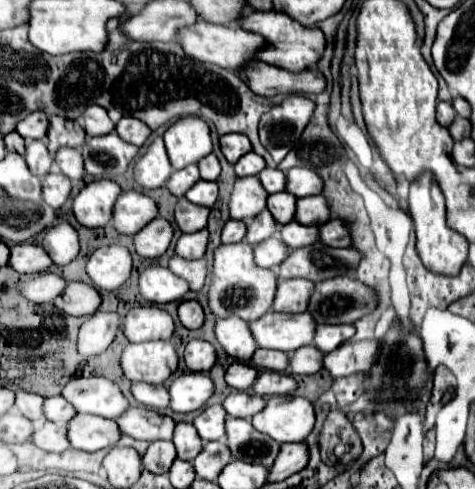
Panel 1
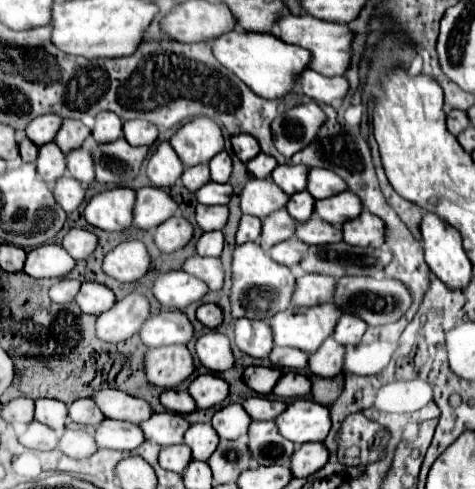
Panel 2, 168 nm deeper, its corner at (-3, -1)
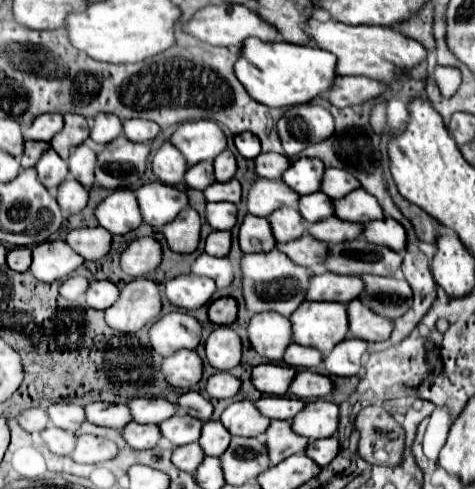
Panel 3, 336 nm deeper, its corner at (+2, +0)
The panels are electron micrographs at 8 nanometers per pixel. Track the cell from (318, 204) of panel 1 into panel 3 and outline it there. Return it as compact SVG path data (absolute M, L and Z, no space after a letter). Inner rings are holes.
M358 187L356 191L352 191L350 195L346 195L342 199L336 199L334 201L334 215L338 219L362 223L362 225L368 223L370 219L384 217L376 199L372 199L372 195L366 193L362 187Z

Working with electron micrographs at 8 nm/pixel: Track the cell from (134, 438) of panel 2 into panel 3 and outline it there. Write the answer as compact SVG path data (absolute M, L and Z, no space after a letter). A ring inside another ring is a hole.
M134 421L128 423L128 427L124 427L120 433L132 449L150 449L160 439L158 425L140 425Z

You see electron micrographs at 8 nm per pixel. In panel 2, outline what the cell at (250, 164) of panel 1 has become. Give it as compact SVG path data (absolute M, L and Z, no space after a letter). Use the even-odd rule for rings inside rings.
M259 154L255 156L251 162L247 162L247 170L255 176L255 178L271 178L271 172L275 170L277 160L269 154Z

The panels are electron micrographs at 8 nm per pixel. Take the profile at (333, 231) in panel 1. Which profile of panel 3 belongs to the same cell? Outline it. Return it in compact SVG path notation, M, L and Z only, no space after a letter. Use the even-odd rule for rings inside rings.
M390 217L366 223L362 227L362 237L368 243L384 245L384 247L388 247L392 251L402 251L404 245L406 245L406 231L404 231L404 227L398 221L390 219Z

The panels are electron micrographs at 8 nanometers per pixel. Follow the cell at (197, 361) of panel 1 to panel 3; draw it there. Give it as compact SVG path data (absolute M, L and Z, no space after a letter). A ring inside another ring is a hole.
M230 327L214 329L208 335L204 349L206 349L208 363L220 371L228 371L228 369L236 367L240 363L240 357L242 357L240 337Z

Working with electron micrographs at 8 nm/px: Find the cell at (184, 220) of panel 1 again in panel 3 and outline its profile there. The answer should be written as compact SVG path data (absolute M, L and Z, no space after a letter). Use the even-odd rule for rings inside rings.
M206 203L206 219L212 229L232 229L236 223L236 205Z

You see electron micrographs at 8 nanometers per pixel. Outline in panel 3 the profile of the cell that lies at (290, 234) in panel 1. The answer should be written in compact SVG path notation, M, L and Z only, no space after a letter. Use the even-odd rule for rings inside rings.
M328 217L316 223L306 225L306 233L312 235L318 241L324 243L340 243L344 239L356 239L362 233L362 227L358 223L348 223L336 217Z

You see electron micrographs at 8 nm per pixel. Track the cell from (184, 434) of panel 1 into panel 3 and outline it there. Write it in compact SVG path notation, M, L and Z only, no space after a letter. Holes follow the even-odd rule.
M206 421L202 423L202 431L200 431L200 439L198 439L198 445L202 447L204 455L222 455L224 449L228 447L230 443L230 433L224 431L222 423L218 421Z

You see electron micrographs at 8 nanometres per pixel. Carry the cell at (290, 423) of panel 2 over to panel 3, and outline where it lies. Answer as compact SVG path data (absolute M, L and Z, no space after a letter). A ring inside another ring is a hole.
M310 401L304 405L300 415L292 417L292 431L304 435L308 439L324 439L336 433L336 415L338 407L330 401Z

